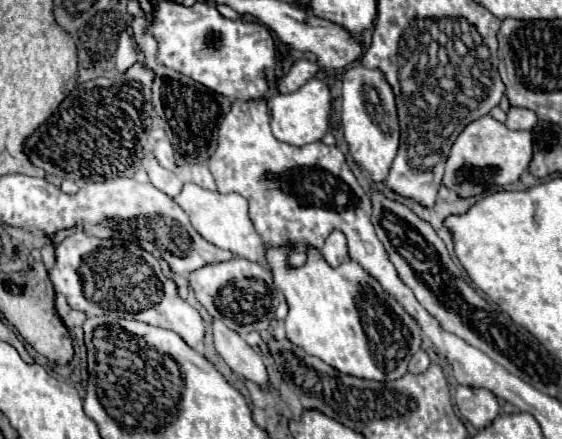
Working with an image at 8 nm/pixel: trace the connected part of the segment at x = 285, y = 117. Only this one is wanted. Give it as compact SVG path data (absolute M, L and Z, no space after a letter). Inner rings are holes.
M311 79L301 89L289 95L273 95L267 99L269 115L271 115L271 129L277 139L283 143L303 147L315 141L321 141L323 135L329 131L329 113L331 113L331 89L321 79Z

